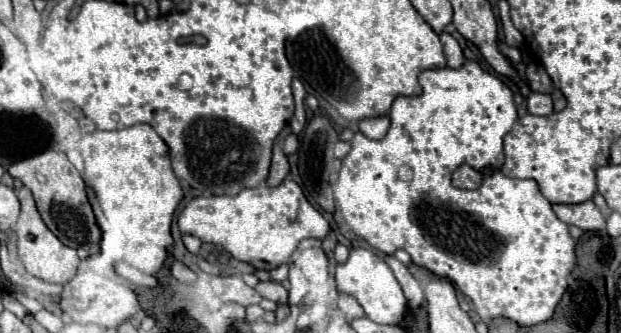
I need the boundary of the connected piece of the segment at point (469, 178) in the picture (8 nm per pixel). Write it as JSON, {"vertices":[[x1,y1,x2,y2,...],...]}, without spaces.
{"vertices":[[460,165,452,175,454,187,460,187,460,189,476,189,480,185,480,181,482,181,482,173,474,171,468,165]]}

